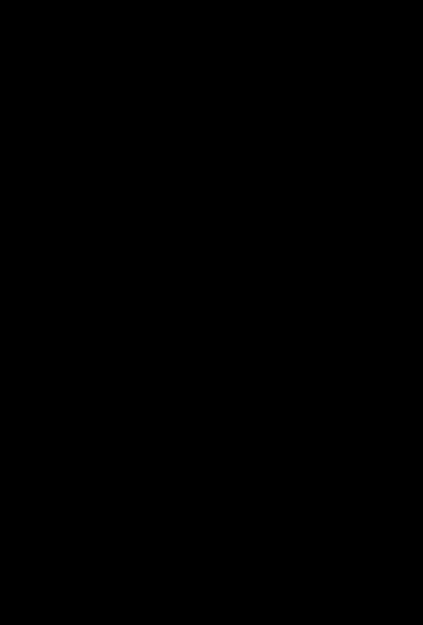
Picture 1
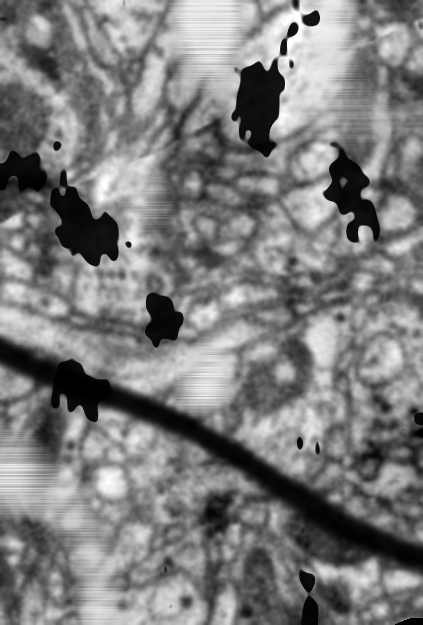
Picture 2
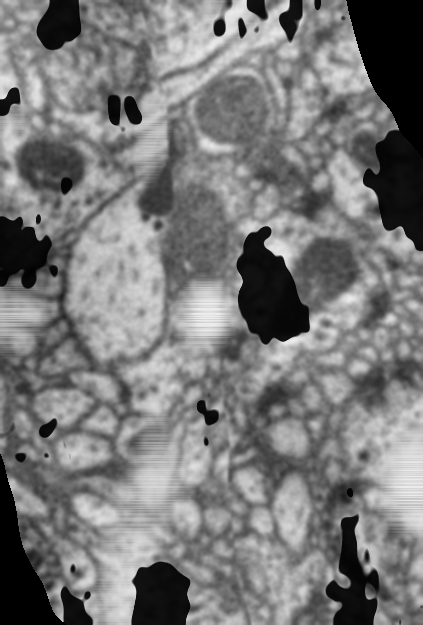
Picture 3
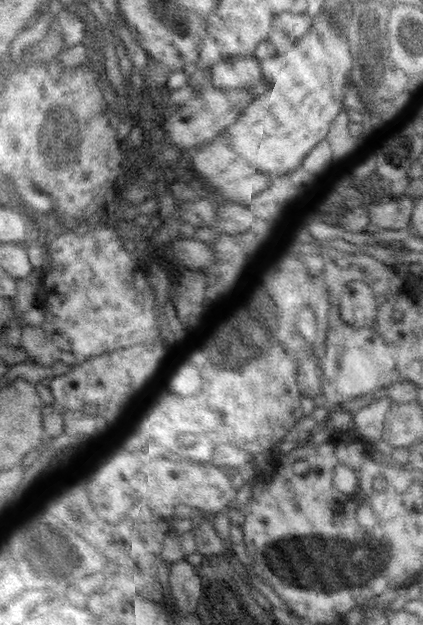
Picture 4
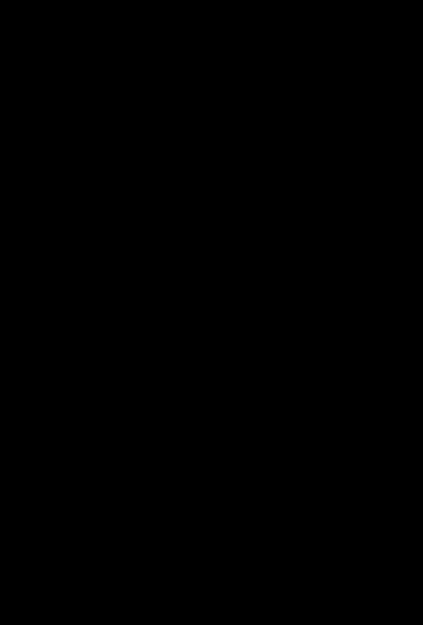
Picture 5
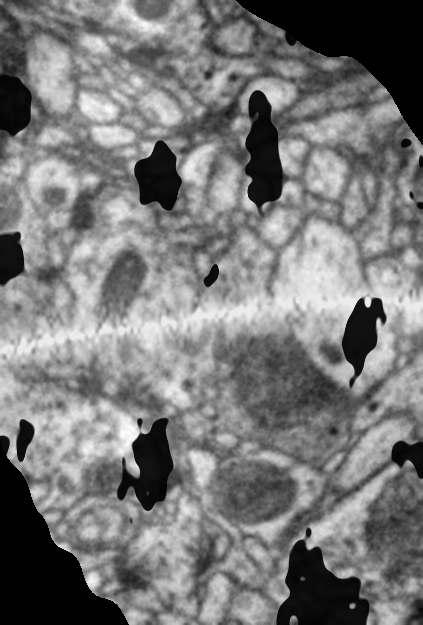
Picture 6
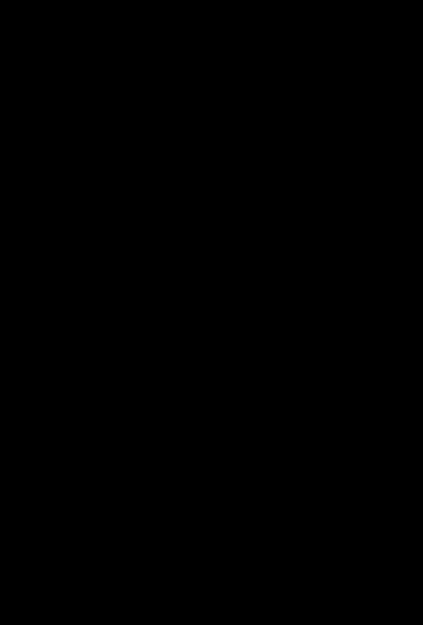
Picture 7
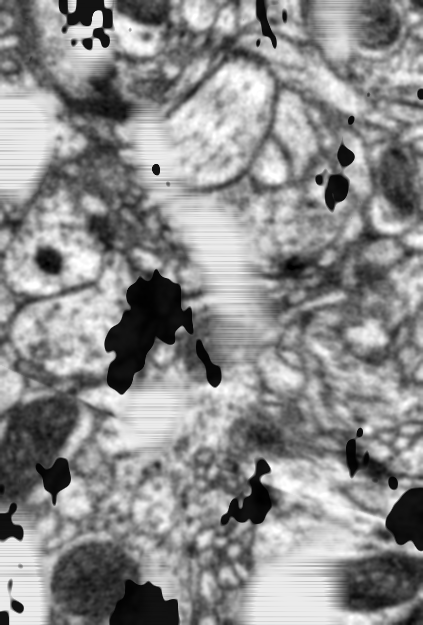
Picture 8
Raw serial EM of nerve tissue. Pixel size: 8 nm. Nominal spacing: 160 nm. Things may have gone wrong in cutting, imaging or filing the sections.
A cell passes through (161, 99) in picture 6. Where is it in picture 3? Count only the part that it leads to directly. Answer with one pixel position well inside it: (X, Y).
(185, 507)

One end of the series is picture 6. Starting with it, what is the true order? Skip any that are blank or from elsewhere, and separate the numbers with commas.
6, 3, 8, 4, 2

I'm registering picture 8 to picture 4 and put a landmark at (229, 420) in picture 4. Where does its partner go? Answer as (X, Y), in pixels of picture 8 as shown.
(212, 424)

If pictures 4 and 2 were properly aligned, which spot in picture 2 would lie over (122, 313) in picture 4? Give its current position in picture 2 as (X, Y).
(118, 289)

